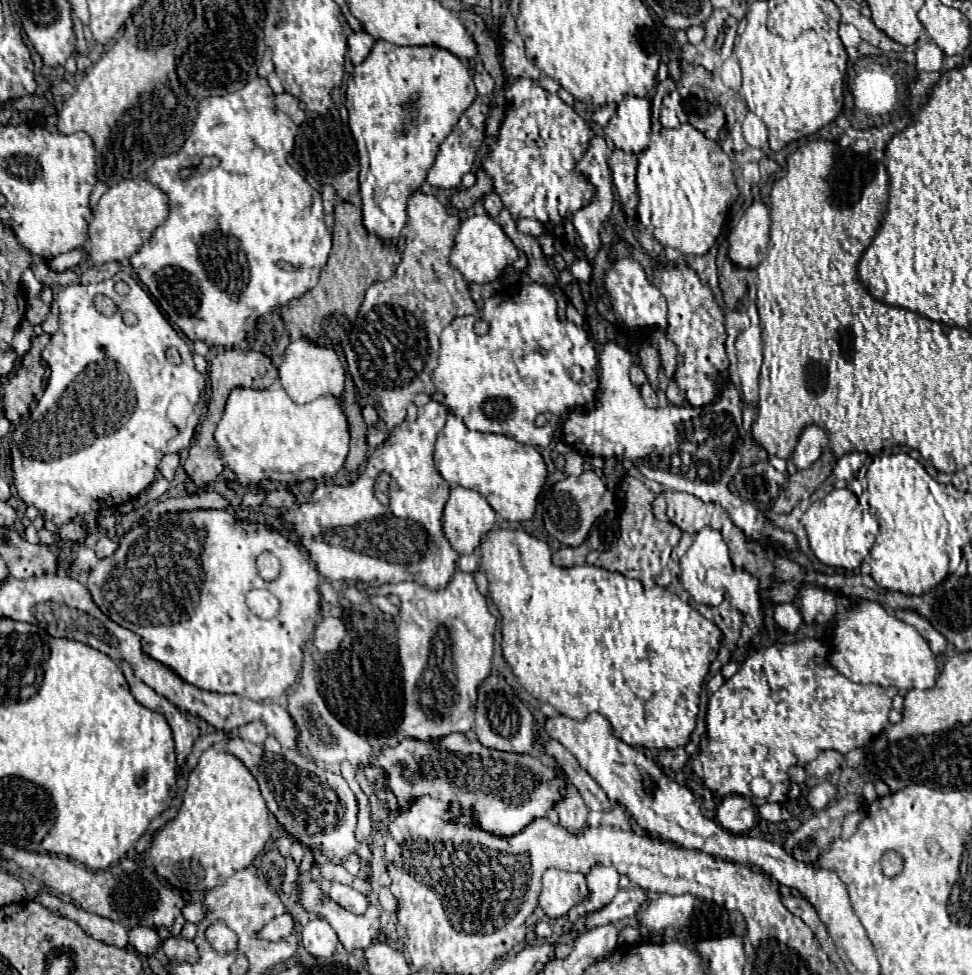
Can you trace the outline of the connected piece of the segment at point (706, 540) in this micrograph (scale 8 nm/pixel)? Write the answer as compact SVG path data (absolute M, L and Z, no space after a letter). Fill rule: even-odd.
M703 528L697 536L687 554L681 558L681 582L683 588L689 592L689 596L705 606L719 606L725 598L725 589L720 587L722 576L730 576L734 572L727 546L721 538L721 534L713 528ZM721 578L721 580L720 580ZM721 582L721 583L720 583Z

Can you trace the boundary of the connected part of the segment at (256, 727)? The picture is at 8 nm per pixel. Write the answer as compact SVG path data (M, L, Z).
M255 720L255 722L249 722L249 724L241 726L241 728L239 728L239 736L241 736L243 740L261 744L261 742L265 742L265 738L267 738L267 730L265 730L265 724L263 724L263 722Z

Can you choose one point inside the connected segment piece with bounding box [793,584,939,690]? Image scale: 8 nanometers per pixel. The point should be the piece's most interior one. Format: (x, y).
(870, 646)

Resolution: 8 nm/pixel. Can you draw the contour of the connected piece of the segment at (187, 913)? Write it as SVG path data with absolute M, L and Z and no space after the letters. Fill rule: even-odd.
M185 904L181 912L183 912L187 922L199 922L203 918L203 914L205 914L205 908L201 904Z

